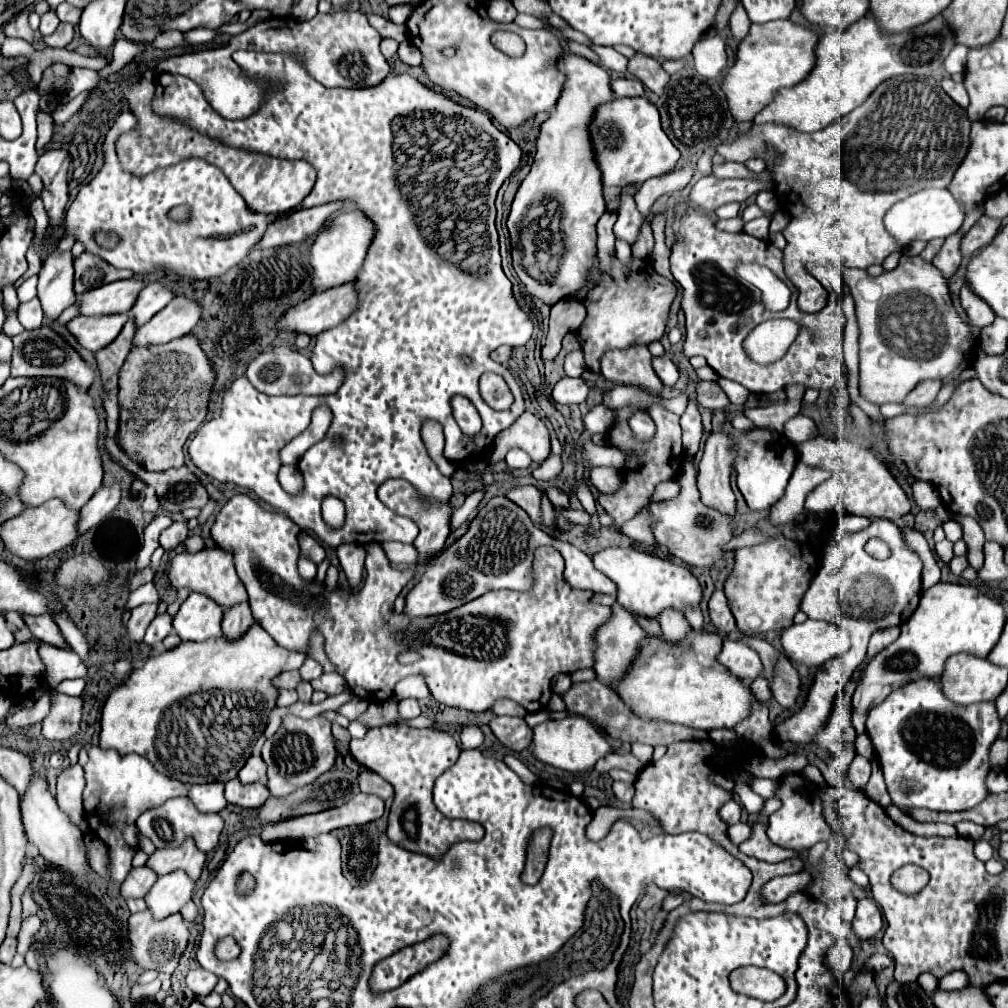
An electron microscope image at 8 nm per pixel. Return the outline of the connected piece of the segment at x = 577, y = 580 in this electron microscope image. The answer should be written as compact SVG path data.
M495 496L479 510L477 518L469 524L469 532L461 536L455 544L445 548L439 556L431 558L425 566L425 574L415 584L415 588L405 598L407 616L437 616L451 612L489 590L509 588L509 590L527 590L533 584L531 564L533 552L539 546L553 546L565 558L565 580L573 588L615 594L615 584L599 572L591 558L577 550L573 544L553 538L551 534L537 528L525 510L513 504L505 496Z

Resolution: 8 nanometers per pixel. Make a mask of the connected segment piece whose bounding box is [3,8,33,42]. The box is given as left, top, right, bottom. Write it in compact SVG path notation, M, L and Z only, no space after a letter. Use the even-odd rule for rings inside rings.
M25 8L25 10L19 12L17 16L13 16L7 24L3 24L3 32L5 32L7 36L25 38L27 42L33 42L33 32L31 32L31 28L29 28L27 16L29 16L29 10Z

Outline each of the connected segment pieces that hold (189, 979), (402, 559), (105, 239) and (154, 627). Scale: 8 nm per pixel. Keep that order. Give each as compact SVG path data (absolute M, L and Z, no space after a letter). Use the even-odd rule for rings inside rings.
M197 968L197 970L189 970L189 974L185 976L185 982L187 982L187 988L195 992L195 996L203 998L213 992L213 988L217 984L217 976L203 968Z
M385 542L383 550L387 558L393 564L415 564L417 562L417 552L413 544L401 544L401 542Z
M97 232L95 234L95 242L101 248L115 248L119 244L119 236L117 234L107 234L107 232Z
M161 614L161 616L155 616L155 620L151 622L151 626L147 628L147 634L145 634L145 644L153 644L153 642L159 642L163 640L169 632L171 632L171 616L169 614Z

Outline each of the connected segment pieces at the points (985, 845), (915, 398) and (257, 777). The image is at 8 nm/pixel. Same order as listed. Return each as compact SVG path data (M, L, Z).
M977 840L975 842L975 856L981 860L981 862L987 862L989 858L993 858L995 850L991 848L991 844L987 840Z
M925 380L925 382L917 384L917 388L907 396L904 403L907 406L919 406L919 408L929 406L937 398L941 386L943 386L943 382L939 382L939 380Z
M255 752L251 756L251 760L247 760L247 764L239 770L239 782L241 784L253 784L253 782L263 782L265 780L265 772L267 766L263 764L263 758L259 752Z

